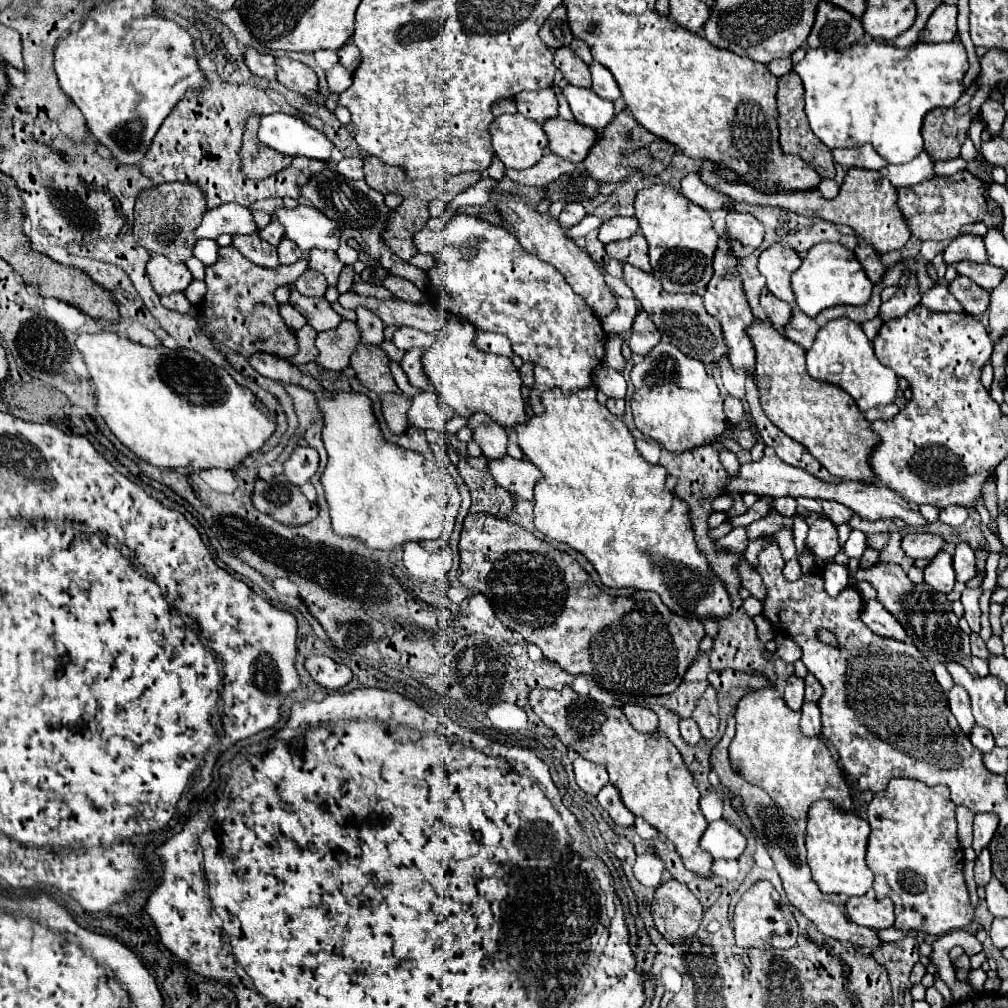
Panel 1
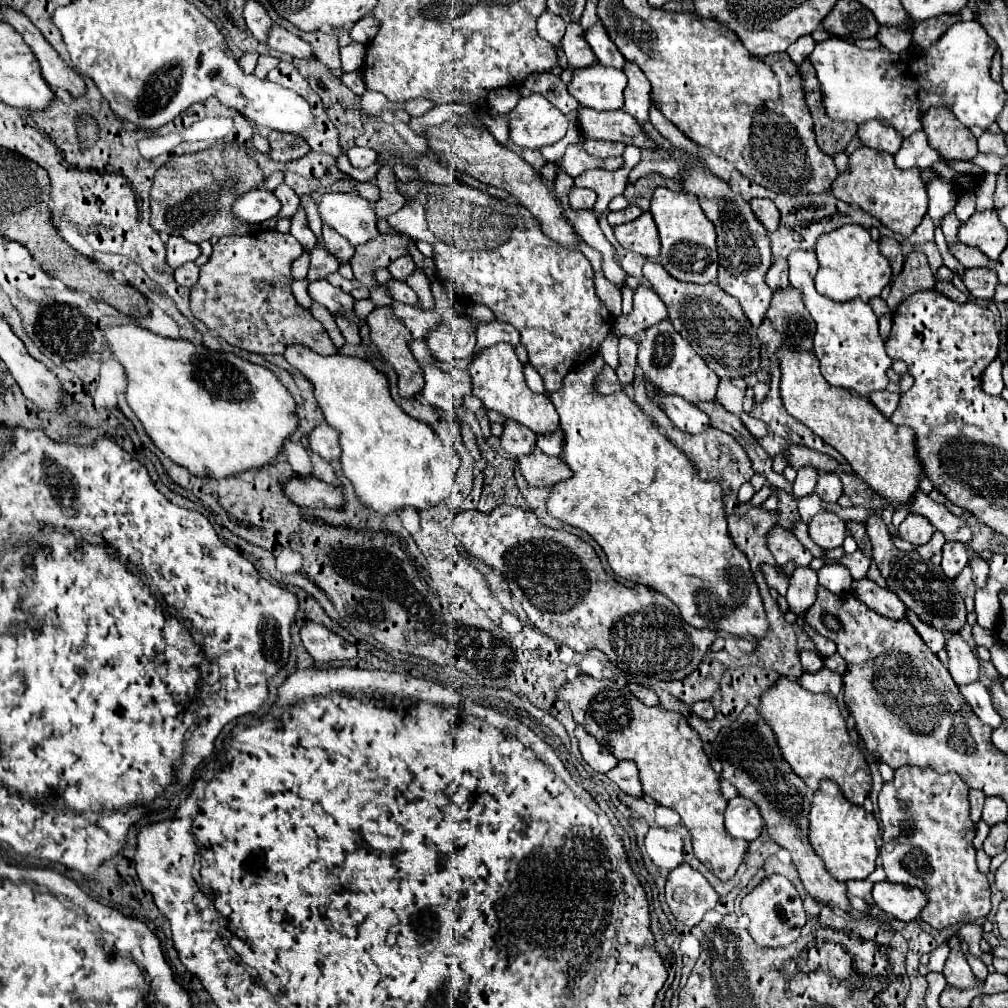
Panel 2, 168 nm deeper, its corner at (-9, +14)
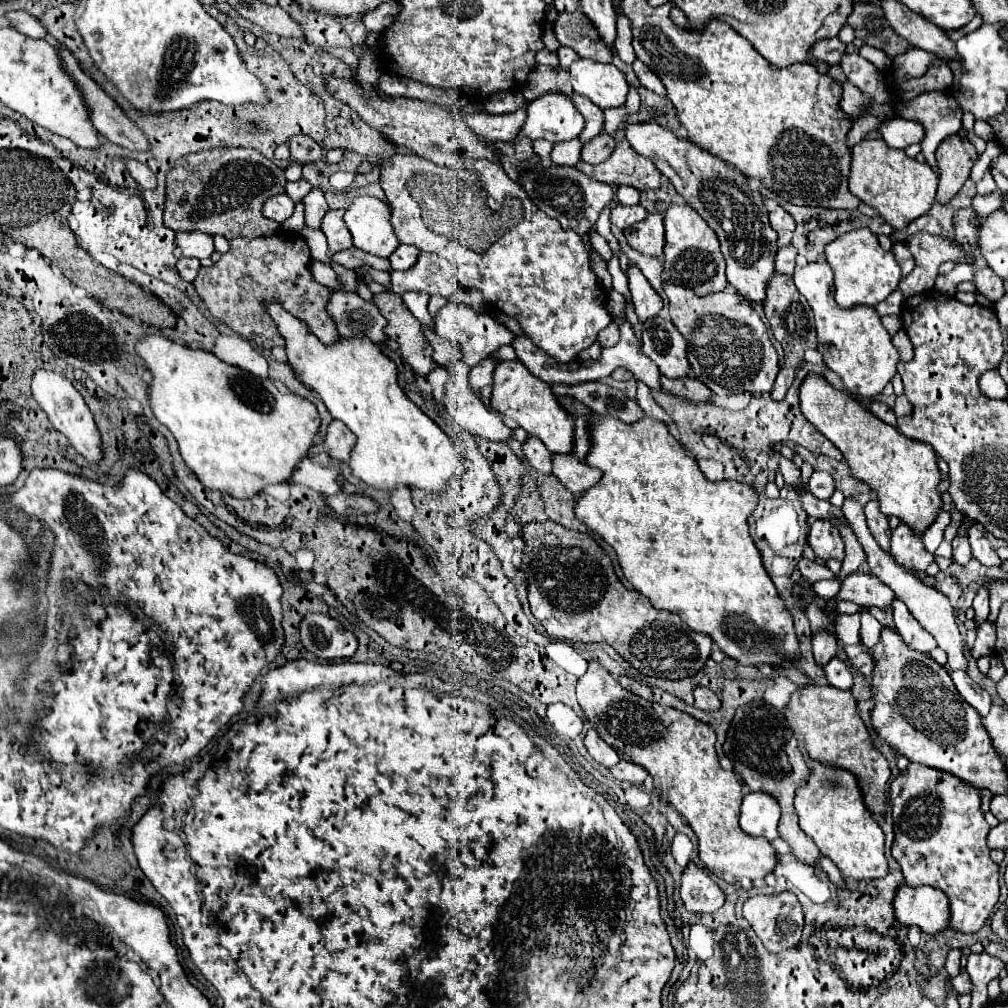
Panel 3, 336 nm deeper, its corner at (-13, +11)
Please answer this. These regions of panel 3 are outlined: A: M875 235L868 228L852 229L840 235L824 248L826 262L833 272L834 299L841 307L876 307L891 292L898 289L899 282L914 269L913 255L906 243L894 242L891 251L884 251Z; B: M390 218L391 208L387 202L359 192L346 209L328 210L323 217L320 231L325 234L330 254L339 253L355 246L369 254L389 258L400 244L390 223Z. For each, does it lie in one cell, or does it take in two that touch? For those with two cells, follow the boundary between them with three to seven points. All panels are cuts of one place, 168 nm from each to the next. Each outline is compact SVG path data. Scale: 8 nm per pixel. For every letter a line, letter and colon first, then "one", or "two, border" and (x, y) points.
A: two, border (892, 250), (894, 260), (899, 265), (903, 278)
B: two, border (344, 209), (341, 218), (350, 232), (353, 245)

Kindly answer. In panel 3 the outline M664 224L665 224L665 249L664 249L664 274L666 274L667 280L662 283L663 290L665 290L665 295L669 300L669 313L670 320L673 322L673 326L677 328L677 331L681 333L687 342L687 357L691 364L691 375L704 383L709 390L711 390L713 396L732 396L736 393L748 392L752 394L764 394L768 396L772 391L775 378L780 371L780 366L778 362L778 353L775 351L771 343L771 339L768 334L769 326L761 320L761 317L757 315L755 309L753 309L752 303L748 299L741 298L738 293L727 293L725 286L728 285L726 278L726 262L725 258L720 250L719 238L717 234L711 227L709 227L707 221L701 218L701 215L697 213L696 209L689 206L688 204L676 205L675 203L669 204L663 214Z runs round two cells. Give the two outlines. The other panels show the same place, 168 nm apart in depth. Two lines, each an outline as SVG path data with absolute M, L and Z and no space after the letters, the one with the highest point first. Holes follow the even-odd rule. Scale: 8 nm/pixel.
M669 204L663 214L665 224L664 274L668 281L693 289L697 295L725 290L726 262L720 250L719 238L707 221L688 204Z
M665 280L662 283L669 300L670 320L687 342L691 375L704 383L713 396L732 396L748 392L768 396L780 371L778 353L761 320L748 299L738 293L721 290L700 296L688 287Z

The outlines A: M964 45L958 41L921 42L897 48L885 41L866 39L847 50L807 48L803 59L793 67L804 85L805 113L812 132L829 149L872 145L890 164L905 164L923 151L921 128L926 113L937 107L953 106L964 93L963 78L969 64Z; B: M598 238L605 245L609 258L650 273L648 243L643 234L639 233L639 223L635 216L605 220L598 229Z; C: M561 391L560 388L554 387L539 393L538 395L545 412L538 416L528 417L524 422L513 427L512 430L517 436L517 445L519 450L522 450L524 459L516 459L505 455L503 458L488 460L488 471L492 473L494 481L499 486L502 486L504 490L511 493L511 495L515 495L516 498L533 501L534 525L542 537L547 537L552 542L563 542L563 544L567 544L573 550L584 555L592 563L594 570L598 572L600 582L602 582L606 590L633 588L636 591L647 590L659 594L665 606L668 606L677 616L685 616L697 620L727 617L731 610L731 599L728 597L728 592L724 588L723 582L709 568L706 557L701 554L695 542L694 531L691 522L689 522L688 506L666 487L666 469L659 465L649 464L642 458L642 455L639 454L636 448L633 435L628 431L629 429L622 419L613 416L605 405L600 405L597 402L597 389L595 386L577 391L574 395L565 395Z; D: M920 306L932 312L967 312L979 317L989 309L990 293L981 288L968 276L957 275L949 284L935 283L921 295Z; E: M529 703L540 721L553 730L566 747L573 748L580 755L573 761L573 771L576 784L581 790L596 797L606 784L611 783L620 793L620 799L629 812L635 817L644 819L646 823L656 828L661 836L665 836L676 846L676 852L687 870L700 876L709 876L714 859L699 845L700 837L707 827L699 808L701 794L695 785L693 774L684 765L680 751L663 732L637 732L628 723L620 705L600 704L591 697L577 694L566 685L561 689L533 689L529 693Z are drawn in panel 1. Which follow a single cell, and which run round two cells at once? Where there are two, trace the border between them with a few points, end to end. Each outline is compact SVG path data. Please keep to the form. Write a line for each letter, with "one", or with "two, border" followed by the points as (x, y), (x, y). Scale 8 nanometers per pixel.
A: one
B: two, border (638, 233), (636, 232), (624, 239), (604, 244)
C: two, border (524, 459), (534, 464), (541, 474), (533, 486), (533, 500)
D: two, border (947, 285), (949, 294), (963, 310)
E: two, border (580, 756), (601, 765), (608, 774), (609, 782)

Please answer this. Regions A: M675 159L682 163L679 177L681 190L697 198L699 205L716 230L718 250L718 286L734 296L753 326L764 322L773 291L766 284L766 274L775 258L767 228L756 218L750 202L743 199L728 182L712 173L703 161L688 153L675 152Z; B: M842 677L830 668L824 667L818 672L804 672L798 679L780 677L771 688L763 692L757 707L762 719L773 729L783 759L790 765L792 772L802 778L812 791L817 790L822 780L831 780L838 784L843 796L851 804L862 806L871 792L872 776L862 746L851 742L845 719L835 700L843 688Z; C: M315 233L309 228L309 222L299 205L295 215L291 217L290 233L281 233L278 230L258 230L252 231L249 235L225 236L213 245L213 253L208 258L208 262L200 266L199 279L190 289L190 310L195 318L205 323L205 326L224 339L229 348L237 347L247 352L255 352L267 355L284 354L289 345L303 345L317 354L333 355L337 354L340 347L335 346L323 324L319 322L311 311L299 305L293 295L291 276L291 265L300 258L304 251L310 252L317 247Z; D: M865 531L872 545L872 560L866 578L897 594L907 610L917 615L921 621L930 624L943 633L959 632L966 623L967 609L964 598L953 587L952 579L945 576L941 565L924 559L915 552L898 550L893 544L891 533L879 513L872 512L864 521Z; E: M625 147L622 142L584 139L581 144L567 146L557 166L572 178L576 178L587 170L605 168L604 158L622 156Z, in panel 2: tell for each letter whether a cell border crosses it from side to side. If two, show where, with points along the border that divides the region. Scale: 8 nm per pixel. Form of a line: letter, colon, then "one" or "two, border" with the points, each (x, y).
A: one
B: two, border (798, 679), (797, 681), (803, 687), (813, 692), (828, 691), (834, 697)
C: two, border (290, 232), (296, 241), (304, 250)
D: two, border (872, 558), (880, 573), (888, 587)
E: two, border (581, 144), (589, 154), (603, 159)

